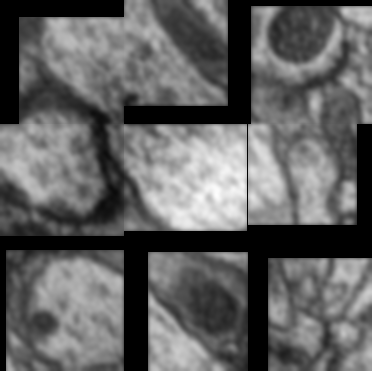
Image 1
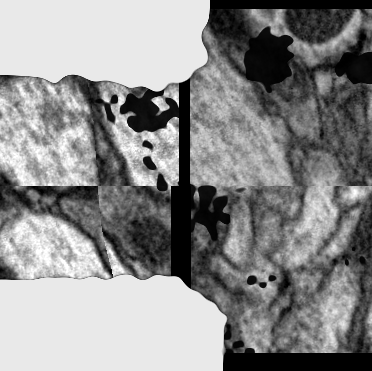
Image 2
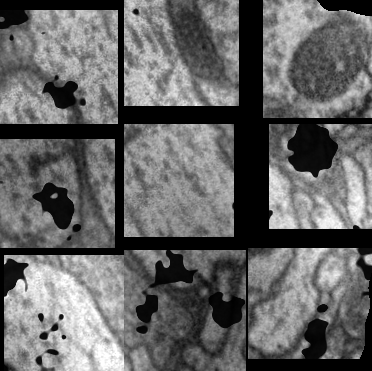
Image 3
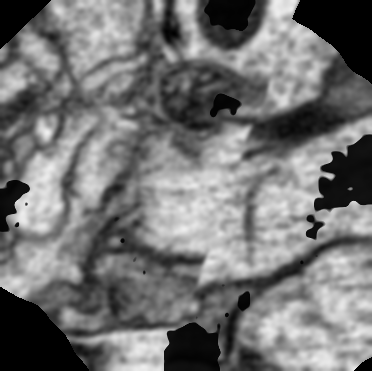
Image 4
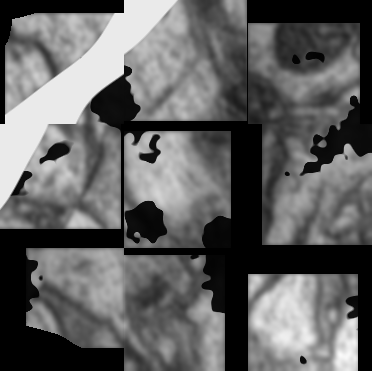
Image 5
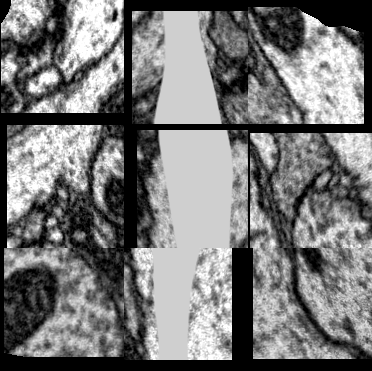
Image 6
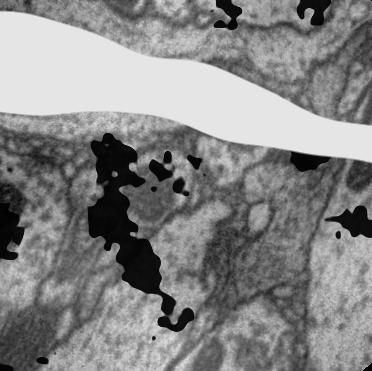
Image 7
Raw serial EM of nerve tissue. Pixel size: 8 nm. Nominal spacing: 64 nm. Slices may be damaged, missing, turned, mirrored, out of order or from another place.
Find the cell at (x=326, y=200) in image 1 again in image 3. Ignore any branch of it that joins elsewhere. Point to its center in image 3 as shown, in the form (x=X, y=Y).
(x=278, y=323)

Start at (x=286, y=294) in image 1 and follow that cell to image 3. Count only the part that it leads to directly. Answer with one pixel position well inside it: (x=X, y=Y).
(x=213, y=334)

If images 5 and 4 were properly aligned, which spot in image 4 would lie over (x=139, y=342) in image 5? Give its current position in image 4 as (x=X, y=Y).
(x=91, y=337)

